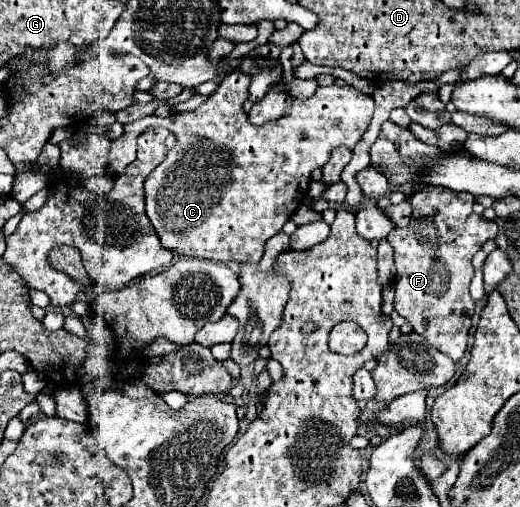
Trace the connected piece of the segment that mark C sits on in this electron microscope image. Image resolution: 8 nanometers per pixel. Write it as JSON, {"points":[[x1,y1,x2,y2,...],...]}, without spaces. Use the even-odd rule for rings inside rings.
{"points":[[225,84,221,86,223,90,217,90,209,98,209,102,203,102,195,110,177,112,167,118,145,116,141,120,125,124,123,134,111,141,109,168,113,174,123,174,125,166,137,158,139,134,143,134,151,126,167,126,177,136,177,146,145,180,147,216,161,244,177,254,213,262,259,262,265,242,281,232,283,224,307,198,311,170,321,168,329,160,331,148,341,144,353,148,361,140,367,126,371,124,373,98,361,94,353,86,319,86,311,98,295,100,289,116,267,122,265,126,253,126,247,120,243,104,241,108,237,104,237,110,229,110,231,106,235,106,235,102,231,102,229,92,225,92]]}

